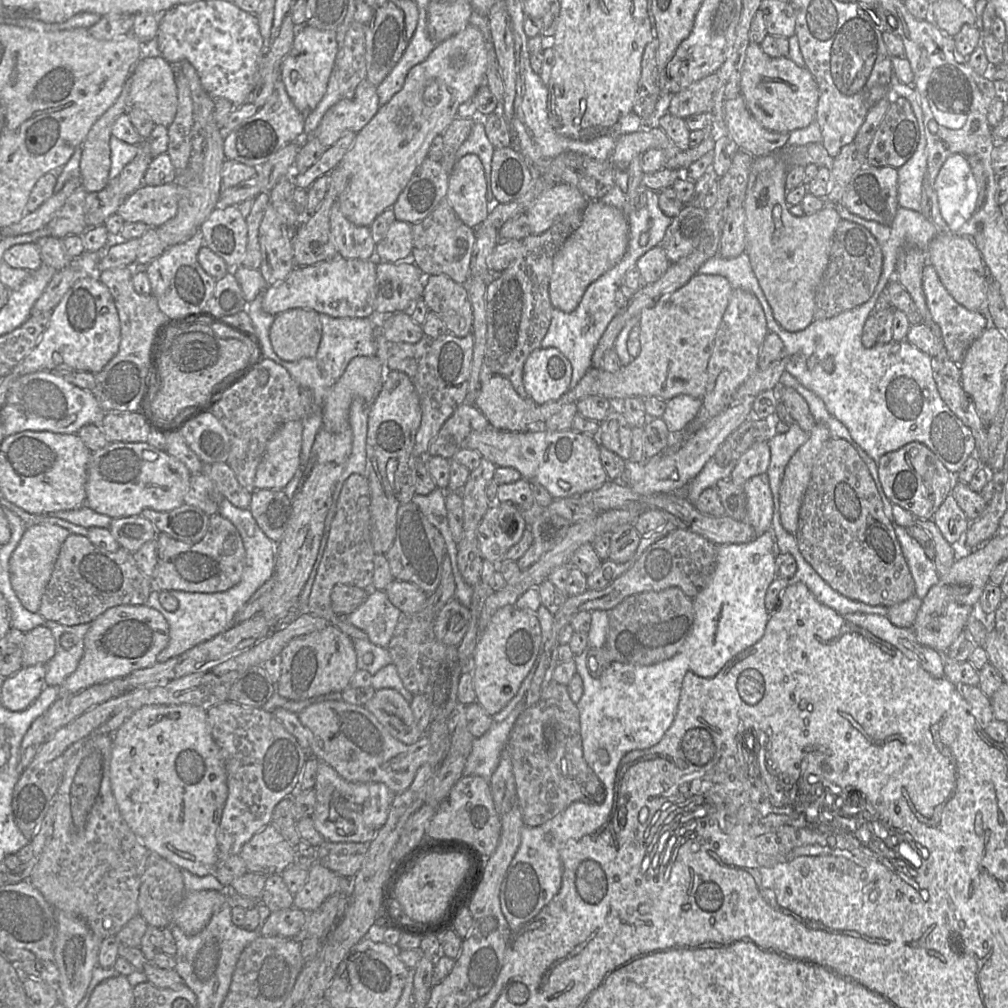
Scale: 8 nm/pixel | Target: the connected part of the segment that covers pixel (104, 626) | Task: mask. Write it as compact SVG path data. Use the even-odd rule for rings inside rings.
M119 605L107 609L90 623L84 637L84 653L76 668L59 686L59 697L78 693L95 684L123 678L135 670L153 666L169 641L164 616L147 605Z

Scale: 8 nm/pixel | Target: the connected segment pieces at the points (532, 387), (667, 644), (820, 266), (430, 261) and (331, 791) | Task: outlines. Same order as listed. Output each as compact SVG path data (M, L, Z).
M538 348L526 359L523 384L531 400L545 404L558 400L570 389L572 366L557 348Z
M680 588L631 595L608 611L609 626L602 647L590 649L587 668L598 678L613 662L649 666L673 657L690 635L694 620L693 600Z
M780 151L754 159L746 190L746 252L752 269L772 308L775 320L789 332L798 332L814 321L815 294L829 263L833 238L842 220L833 206L827 204L822 210L801 217L794 216L787 207L786 177L788 164Z
M447 197L422 221L412 224L413 249L415 264L426 275L445 274L459 284L465 284L470 277L470 261L476 242L475 229L468 227L457 216Z
M318 760L314 790L316 805L310 817L315 829L329 842L370 843L386 822L396 795L381 782L349 782L322 760Z

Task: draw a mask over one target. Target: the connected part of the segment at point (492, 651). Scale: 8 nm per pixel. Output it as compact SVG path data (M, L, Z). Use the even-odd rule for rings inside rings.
M507 605L492 616L479 636L471 669L476 702L488 715L499 713L517 694L538 656L541 641L542 631L536 613Z

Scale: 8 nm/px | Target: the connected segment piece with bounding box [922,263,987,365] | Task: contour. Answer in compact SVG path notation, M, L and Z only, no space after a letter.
M929 263L923 268L922 287L932 319L941 329L948 356L959 365L970 345L987 328L987 320L981 312L968 310L959 304L945 289L935 268Z

